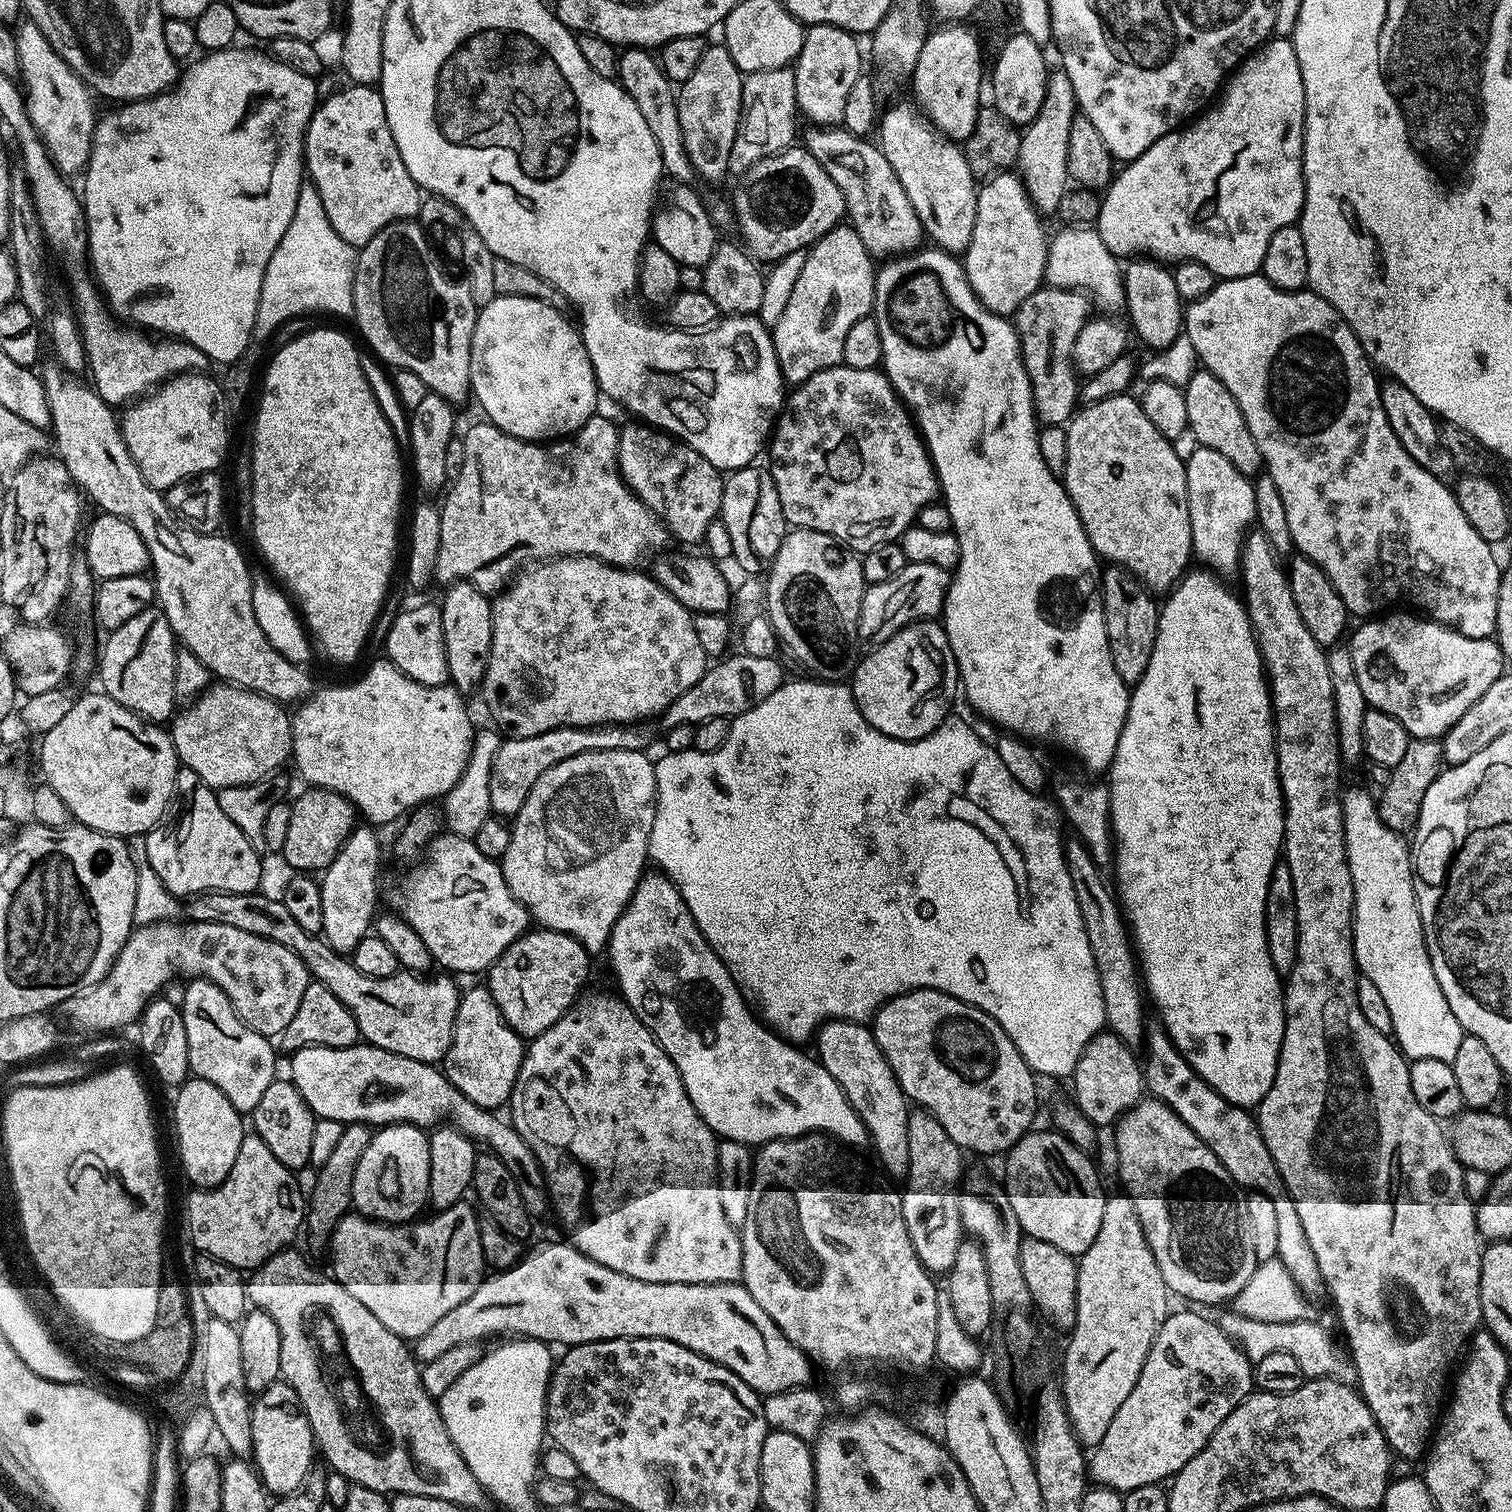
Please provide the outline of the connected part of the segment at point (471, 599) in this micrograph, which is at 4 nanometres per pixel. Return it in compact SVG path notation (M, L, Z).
M456 582L449 588L452 589L445 594L440 604L448 678L461 693L468 694L475 684L477 687L483 681L490 658L493 601L487 600L472 582Z

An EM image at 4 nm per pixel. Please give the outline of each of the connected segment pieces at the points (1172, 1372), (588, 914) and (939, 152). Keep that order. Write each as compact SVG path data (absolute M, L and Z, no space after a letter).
M1173 1311L1171 1315L1169 1315L1168 1319L1164 1321L1164 1325L1158 1330L1158 1334L1152 1340L1152 1349L1146 1358L1146 1362L1142 1366L1142 1370L1138 1374L1138 1382L1134 1386L1134 1390L1130 1390L1130 1394L1126 1394L1126 1402L1122 1402L1122 1406L1118 1406L1113 1420L1110 1421L1110 1427L1106 1430L1106 1434L1102 1434L1102 1442L1098 1442L1091 1449L1090 1459L1086 1464L1086 1472L1097 1485L1105 1488L1114 1488L1121 1494L1127 1494L1127 1492L1134 1490L1138 1486L1160 1484L1161 1482L1167 1481L1169 1478L1175 1476L1177 1472L1180 1472L1182 1466L1186 1466L1186 1462L1190 1462L1190 1458L1194 1458L1194 1454L1198 1454L1204 1449L1206 1442L1214 1434L1214 1430L1218 1430L1218 1426L1222 1426L1224 1419L1228 1417L1247 1396L1252 1395L1254 1391L1253 1361L1244 1355L1243 1351L1238 1347L1237 1341L1233 1339L1229 1333L1228 1336L1214 1321L1207 1320L1206 1317L1199 1316L1196 1312Z
M621 748L601 752L583 752L580 756L572 756L569 760L563 760L550 766L550 770L546 770L542 774L542 778L538 778L538 782L534 782L526 802L510 824L512 838L502 861L506 886L510 886L516 901L527 910L529 917L535 923L536 920L540 923L537 925L541 929L549 932L565 932L576 939L590 954L603 953L607 949L608 941L612 939L612 927L615 926L616 919L624 912L624 907L630 902L641 876L645 875L644 863L647 865L650 860L648 839L656 813L656 769L653 761L651 759L648 761L644 755L643 751L631 752Z
M915 107L912 108L892 108L885 116L883 113L878 124L878 147L894 174L898 174L898 182L902 182L902 190L906 190L906 198L910 198L927 239L945 252L967 253L976 221L977 177L972 175L963 147L936 131Z

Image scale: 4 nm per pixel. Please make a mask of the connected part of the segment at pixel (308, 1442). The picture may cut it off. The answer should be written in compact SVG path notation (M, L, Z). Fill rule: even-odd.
M277 1382L255 1397L252 1406L252 1456L264 1487L279 1498L297 1492L314 1467L314 1437L308 1416L296 1391L287 1382Z

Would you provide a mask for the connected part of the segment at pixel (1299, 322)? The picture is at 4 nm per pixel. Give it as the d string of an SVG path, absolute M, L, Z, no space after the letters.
M1262 274L1254 276L1243 276L1242 278L1234 278L1233 280L1221 279L1216 285L1216 289L1210 294L1204 296L1200 300L1193 300L1183 309L1184 322L1182 325L1183 335L1190 338L1190 342L1196 351L1196 359L1207 371L1214 374L1214 378L1218 378L1218 382L1222 382L1222 386L1226 386L1226 390L1230 390L1230 394L1234 394L1234 402L1238 402L1238 406L1242 410L1242 418L1246 418L1246 426L1250 426L1250 434L1254 438L1254 442L1260 451L1260 459L1263 467L1266 469L1266 475L1274 482L1274 486L1278 486L1278 494L1282 494L1282 503L1286 505L1286 522L1290 525L1290 538L1292 539L1292 547L1299 555L1305 556L1310 562L1314 562L1326 574L1326 578L1330 578L1330 582L1334 586L1334 590L1338 590L1338 594L1342 598L1342 602L1348 607L1349 613L1353 617L1372 618L1377 614L1383 613L1391 604L1409 604L1409 609L1415 610L1417 613L1423 614L1429 620L1436 620L1440 624L1444 624L1447 628L1453 628L1456 632L1466 634L1470 638L1489 639L1496 630L1496 615L1498 614L1498 586L1500 585L1500 573L1502 571L1501 561L1496 561L1493 545L1486 543L1482 538L1482 534L1478 534L1478 530L1474 530L1474 526L1470 526L1470 521L1466 518L1466 514L1462 514L1462 506L1458 506L1456 501L1456 493L1451 487L1448 488L1443 479L1434 474L1430 474L1426 470L1422 470L1422 466L1418 466L1418 462L1414 462L1414 458L1410 458L1410 454L1406 454L1406 446L1402 446L1402 442L1398 442L1398 434L1394 434L1394 430L1390 430L1390 422L1386 418L1386 410L1382 410L1382 402L1380 401L1380 384L1372 371L1374 365L1364 352L1363 346L1358 342L1358 338L1352 333L1352 327L1344 321L1338 314L1338 310L1334 310L1334 306L1330 302L1326 302L1322 297L1317 296L1311 290L1301 290L1298 292L1284 292L1280 288L1275 288L1269 280Z

